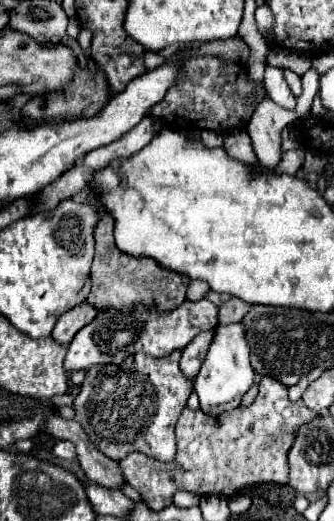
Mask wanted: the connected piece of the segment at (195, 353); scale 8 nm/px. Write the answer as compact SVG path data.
M201 331L201 335L197 335L197 339L193 339L193 343L189 343L189 347L183 349L183 357L181 357L181 371L185 377L195 379L195 375L199 373L199 365L207 353L207 347L213 339L213 331Z

